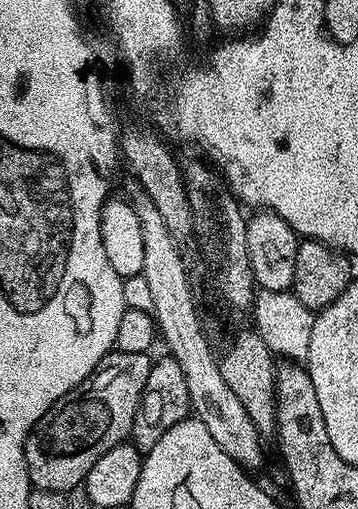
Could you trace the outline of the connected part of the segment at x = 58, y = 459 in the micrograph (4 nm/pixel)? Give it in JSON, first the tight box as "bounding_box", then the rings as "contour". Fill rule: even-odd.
{"bounding_box":[26,352,152,493],"contour":[[[149,352],[107,353],[84,383],[61,397],[34,425],[26,440],[26,466],[35,489],[69,493],[85,482],[96,459],[131,436],[137,405],[152,364]]]}

